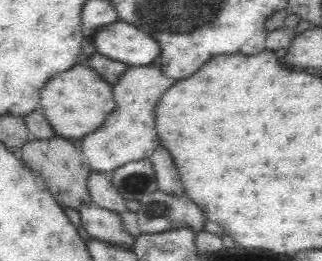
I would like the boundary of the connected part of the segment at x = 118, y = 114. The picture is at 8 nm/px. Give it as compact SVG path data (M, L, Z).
M128 66L119 76L119 80L112 85L116 102L113 112L109 113L95 132L81 138L80 149L91 170L109 175L128 162L150 158L158 146L157 131L153 128L153 108L173 82L173 79L161 72L159 66Z

